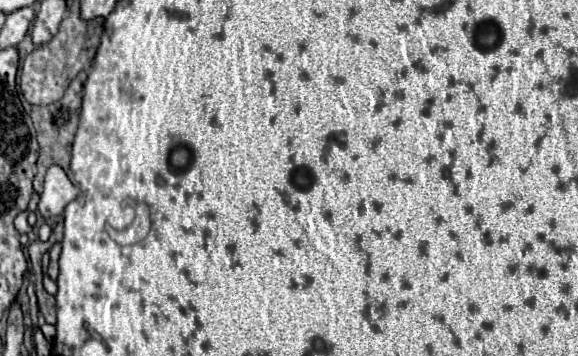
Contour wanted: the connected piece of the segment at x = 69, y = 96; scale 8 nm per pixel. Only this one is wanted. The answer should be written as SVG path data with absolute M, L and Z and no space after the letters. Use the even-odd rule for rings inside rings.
M80 72L68 86L66 94L58 100L52 102L48 106L32 106L32 122L36 126L36 134L38 134L38 146L40 146L40 156L36 162L36 178L34 178L34 190L40 192L42 190L42 182L44 182L44 172L48 166L58 164L60 168L68 170L70 164L70 150L72 150L72 140L78 128L78 116L80 116L80 102L82 102L82 84L86 80L86 72Z

